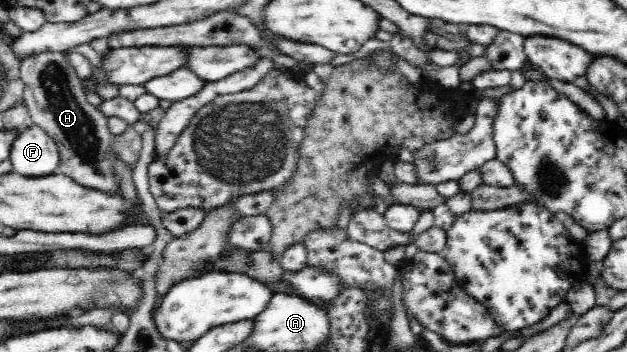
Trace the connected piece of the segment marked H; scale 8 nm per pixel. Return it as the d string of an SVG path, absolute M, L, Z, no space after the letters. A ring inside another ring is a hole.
M46 51L21 61L25 105L32 115L32 121L57 145L59 174L71 178L72 182L82 187L116 195L119 187L112 176L113 165L107 159L114 136L106 129L106 116L86 100L80 87L81 80L68 63L71 55L71 52Z

